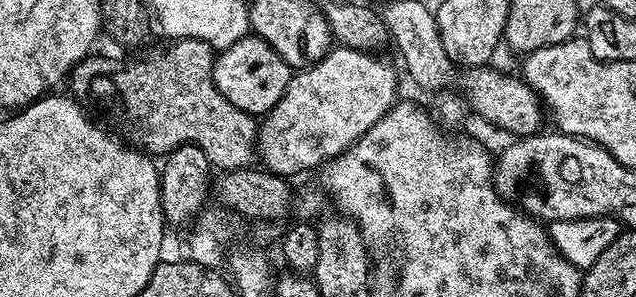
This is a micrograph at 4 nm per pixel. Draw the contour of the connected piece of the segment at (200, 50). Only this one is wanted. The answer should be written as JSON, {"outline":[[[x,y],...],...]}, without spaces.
{"outline":[[[180,37],[169,42],[167,49],[154,49],[143,57],[131,61],[117,61],[114,57],[85,57],[72,70],[68,78],[69,96],[91,110],[110,113],[116,124],[122,125],[125,140],[141,147],[147,154],[169,155],[181,145],[195,145],[208,155],[213,168],[220,171],[251,166],[257,158],[257,118],[235,107],[220,93],[214,82],[214,59],[216,50],[200,39]]]}

